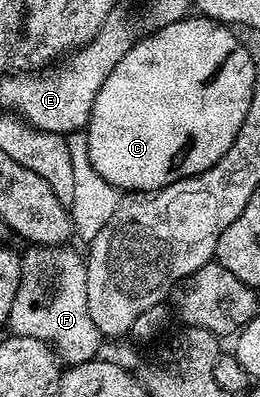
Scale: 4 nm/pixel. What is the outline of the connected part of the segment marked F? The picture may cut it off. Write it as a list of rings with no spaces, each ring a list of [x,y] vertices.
[[[32,249],[29,255],[23,256],[22,262],[24,264],[24,279],[20,283],[20,289],[22,292],[22,307],[24,303],[24,311],[28,315],[32,315],[32,327],[30,327],[30,334],[43,343],[47,343],[57,356],[65,364],[71,365],[73,363],[88,363],[91,359],[97,358],[101,354],[100,342],[102,342],[102,336],[98,328],[94,325],[94,321],[90,321],[90,305],[86,305],[86,259],[83,254],[80,255],[76,251],[64,251],[68,249]]]

